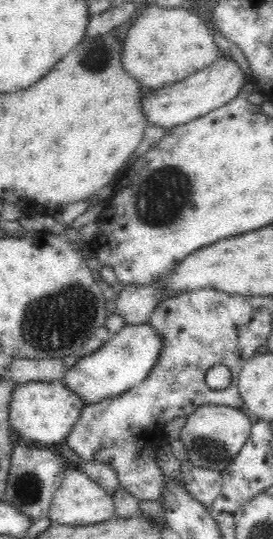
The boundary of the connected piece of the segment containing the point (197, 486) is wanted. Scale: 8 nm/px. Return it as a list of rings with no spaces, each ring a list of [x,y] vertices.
[[[188,459],[182,461],[181,479],[188,493],[204,506],[211,506],[222,491],[222,472],[193,465]]]

